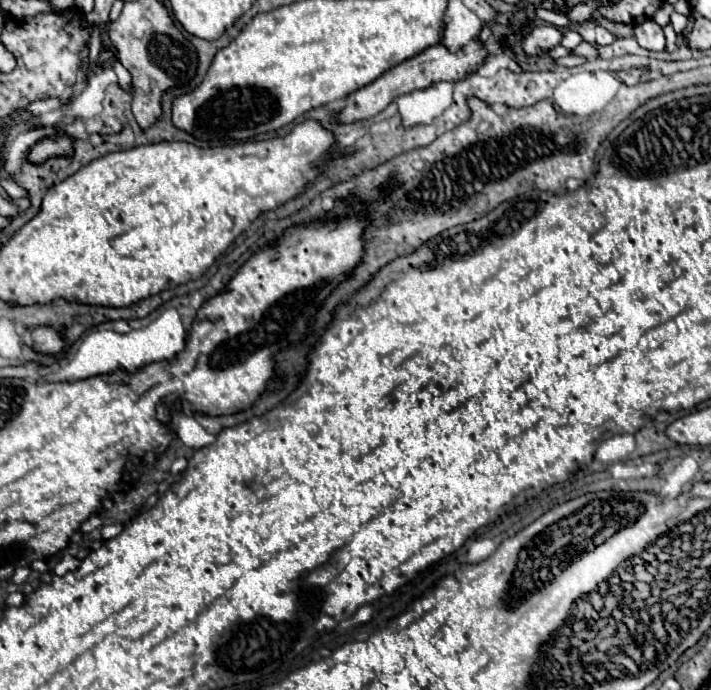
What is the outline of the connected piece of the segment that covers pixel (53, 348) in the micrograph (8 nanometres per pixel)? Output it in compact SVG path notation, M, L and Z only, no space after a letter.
M39 326L31 330L31 340L33 340L33 348L45 354L55 354L63 348L63 340L59 336L59 332L55 332L49 326Z

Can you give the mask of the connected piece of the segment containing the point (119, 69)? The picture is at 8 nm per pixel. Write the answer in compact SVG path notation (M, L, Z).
M115 60L113 70L115 70L117 78L119 78L119 84L121 84L125 90L129 90L129 92L131 92L131 76L129 76L129 72L123 68L123 64L121 64L119 60Z

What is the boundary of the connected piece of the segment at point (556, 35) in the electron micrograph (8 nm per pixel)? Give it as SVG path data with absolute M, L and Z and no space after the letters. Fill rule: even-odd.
M541 24L541 26L533 26L521 40L525 54L537 54L541 56L543 50L553 48L561 42L561 30L551 26L551 24Z

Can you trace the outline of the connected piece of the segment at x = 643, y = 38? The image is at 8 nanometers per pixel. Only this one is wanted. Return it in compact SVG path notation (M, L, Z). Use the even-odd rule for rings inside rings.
M647 18L643 24L635 26L635 38L647 50L663 50L665 48L663 28L653 18Z

